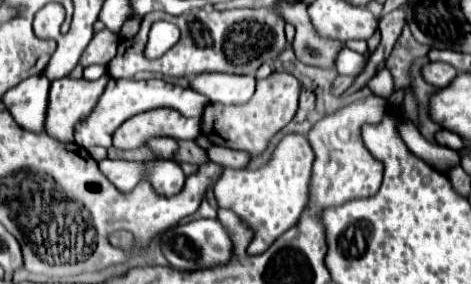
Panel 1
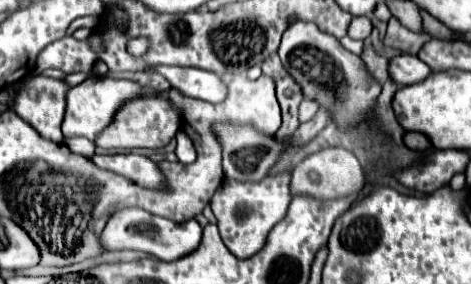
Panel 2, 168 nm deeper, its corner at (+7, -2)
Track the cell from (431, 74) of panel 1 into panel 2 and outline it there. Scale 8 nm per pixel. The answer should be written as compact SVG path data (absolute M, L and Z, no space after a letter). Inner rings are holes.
M399 55L389 63L391 79L399 85L415 85L429 77L431 69L415 55Z

